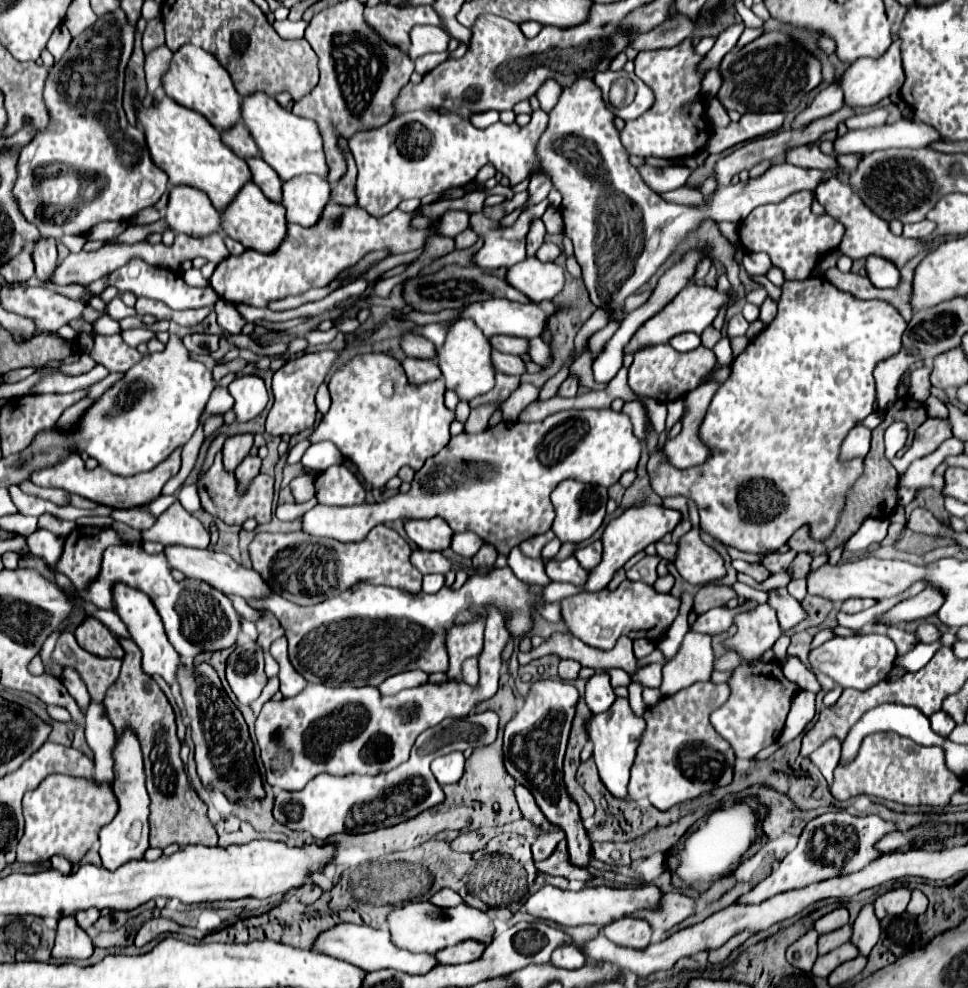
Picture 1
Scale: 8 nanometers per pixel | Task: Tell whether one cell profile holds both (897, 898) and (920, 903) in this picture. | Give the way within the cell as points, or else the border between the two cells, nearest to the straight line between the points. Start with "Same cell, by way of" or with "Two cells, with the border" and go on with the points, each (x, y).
Two cells, with the border (905, 913), (908, 902), (910, 901), (911, 887)

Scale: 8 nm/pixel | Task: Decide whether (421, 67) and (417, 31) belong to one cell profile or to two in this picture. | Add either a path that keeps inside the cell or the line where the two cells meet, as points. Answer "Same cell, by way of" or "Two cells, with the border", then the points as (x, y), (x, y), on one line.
Two cells, with the border (414, 62), (419, 57), (422, 57), (423, 55), (428, 55), (429, 53), (448, 52)

